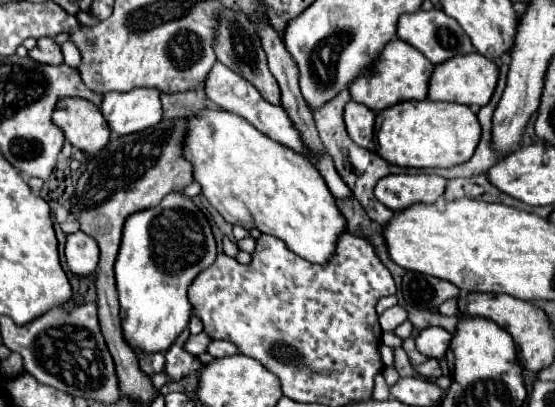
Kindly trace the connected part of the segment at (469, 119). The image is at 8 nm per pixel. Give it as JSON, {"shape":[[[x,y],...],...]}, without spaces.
{"shape":[[[409,100],[379,112],[377,146],[379,154],[391,164],[403,168],[449,168],[467,162],[481,136],[477,116],[469,106],[455,102]]]}

